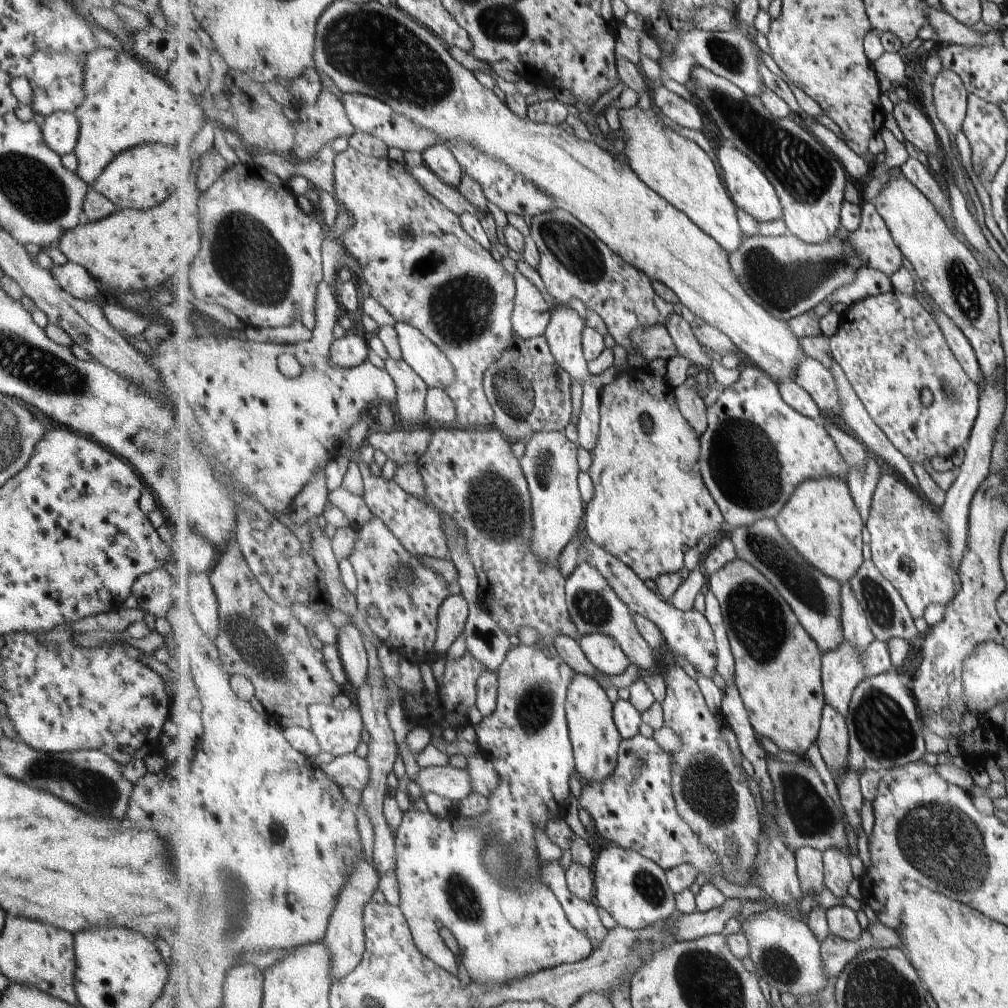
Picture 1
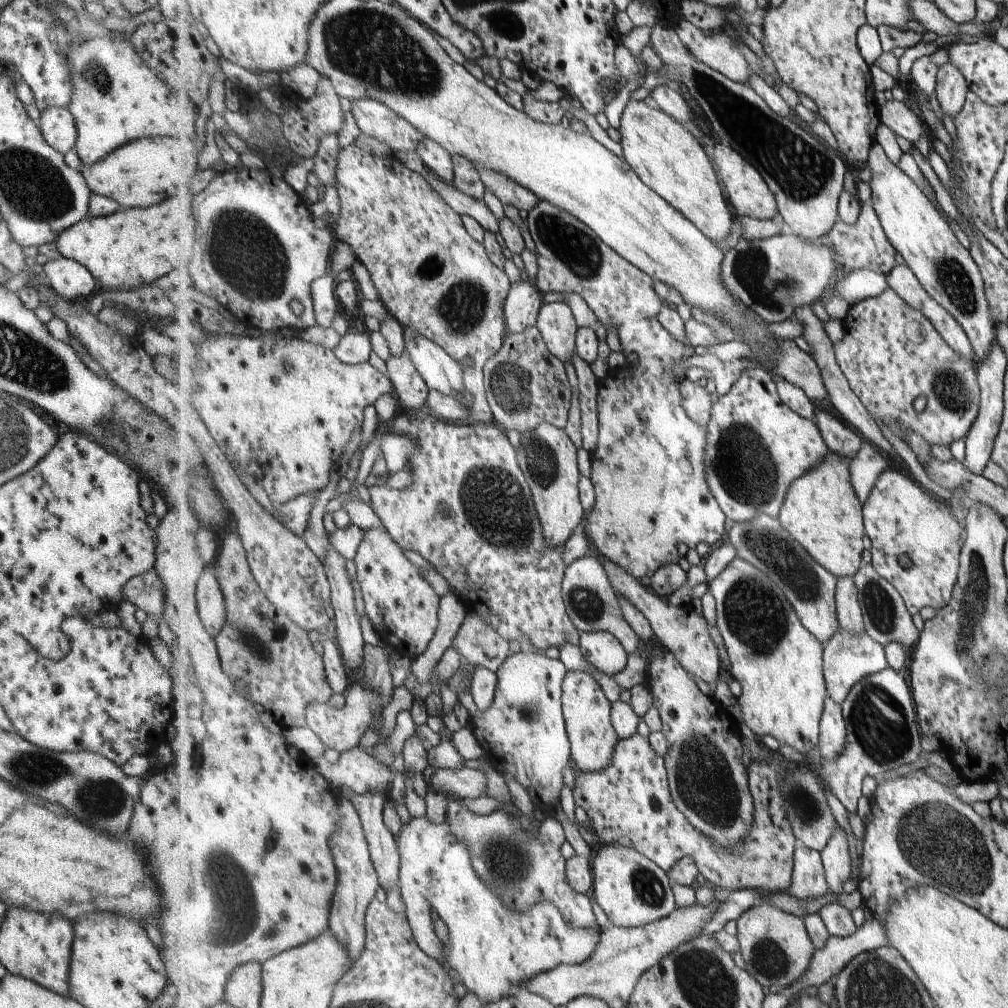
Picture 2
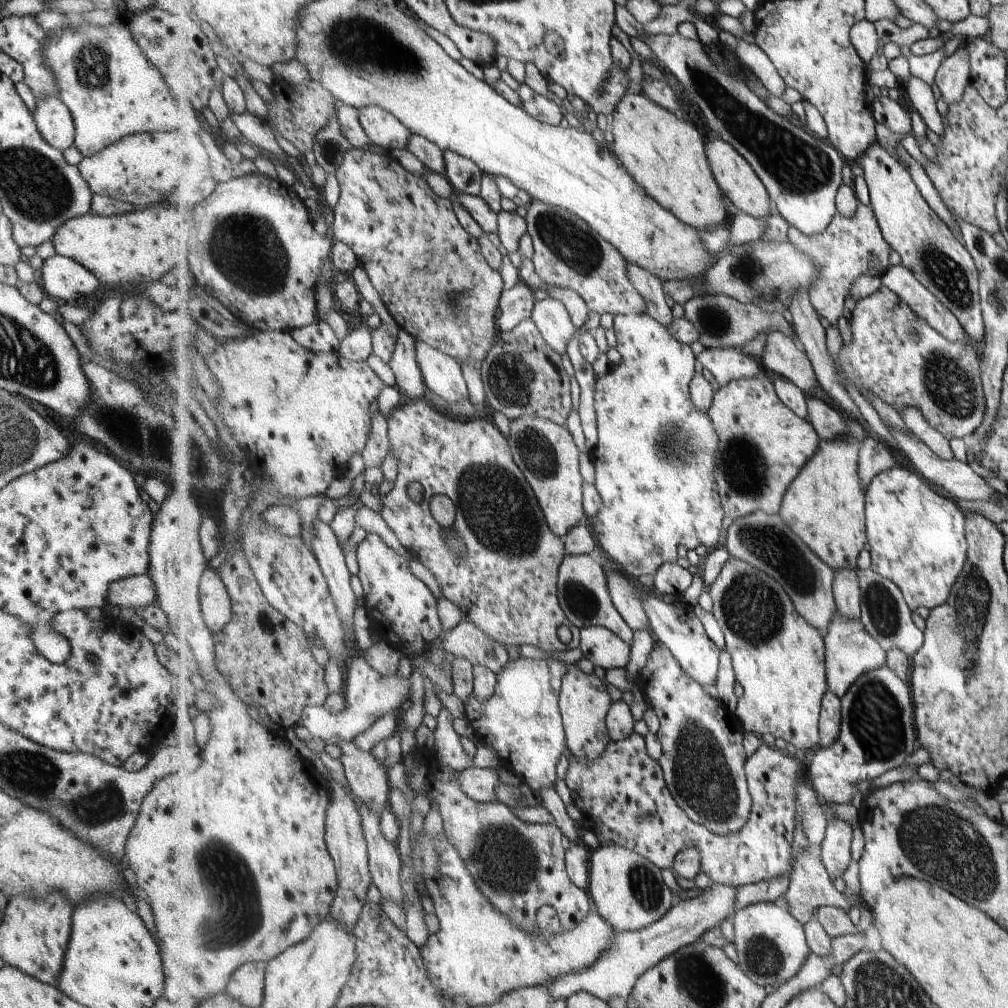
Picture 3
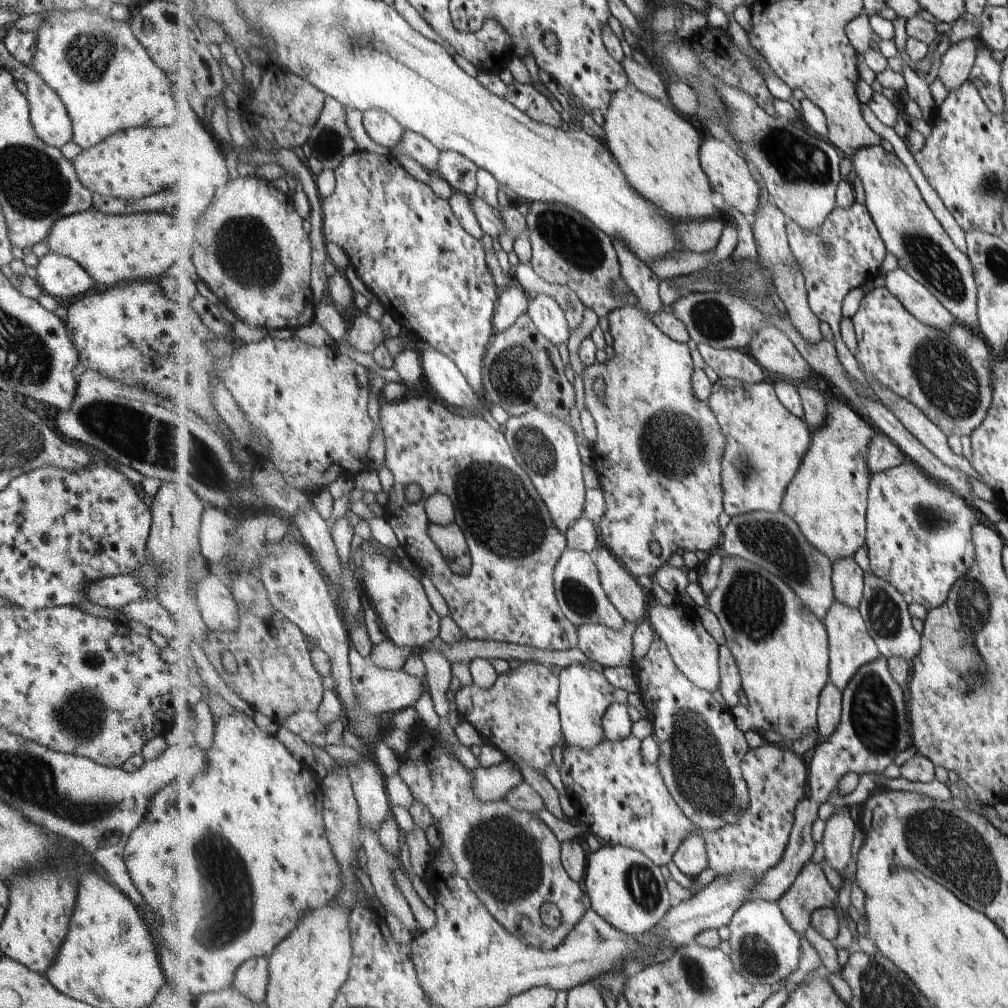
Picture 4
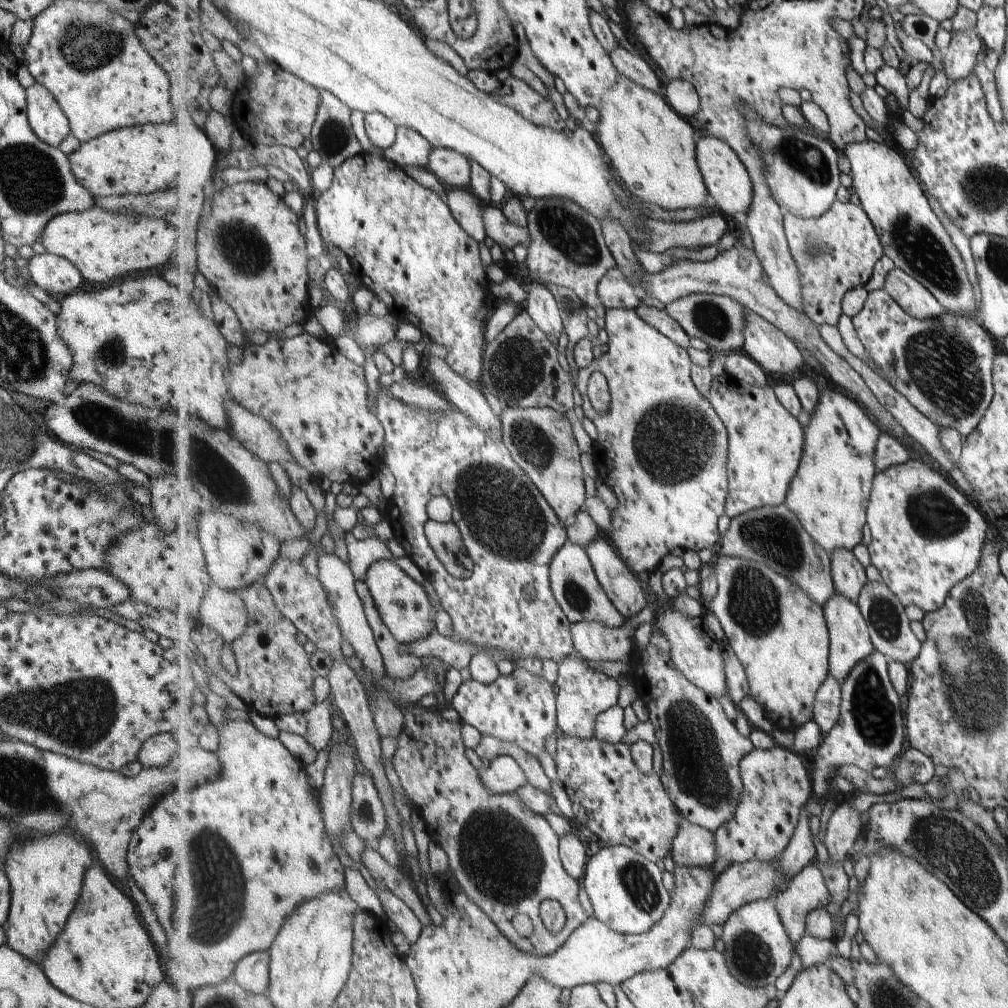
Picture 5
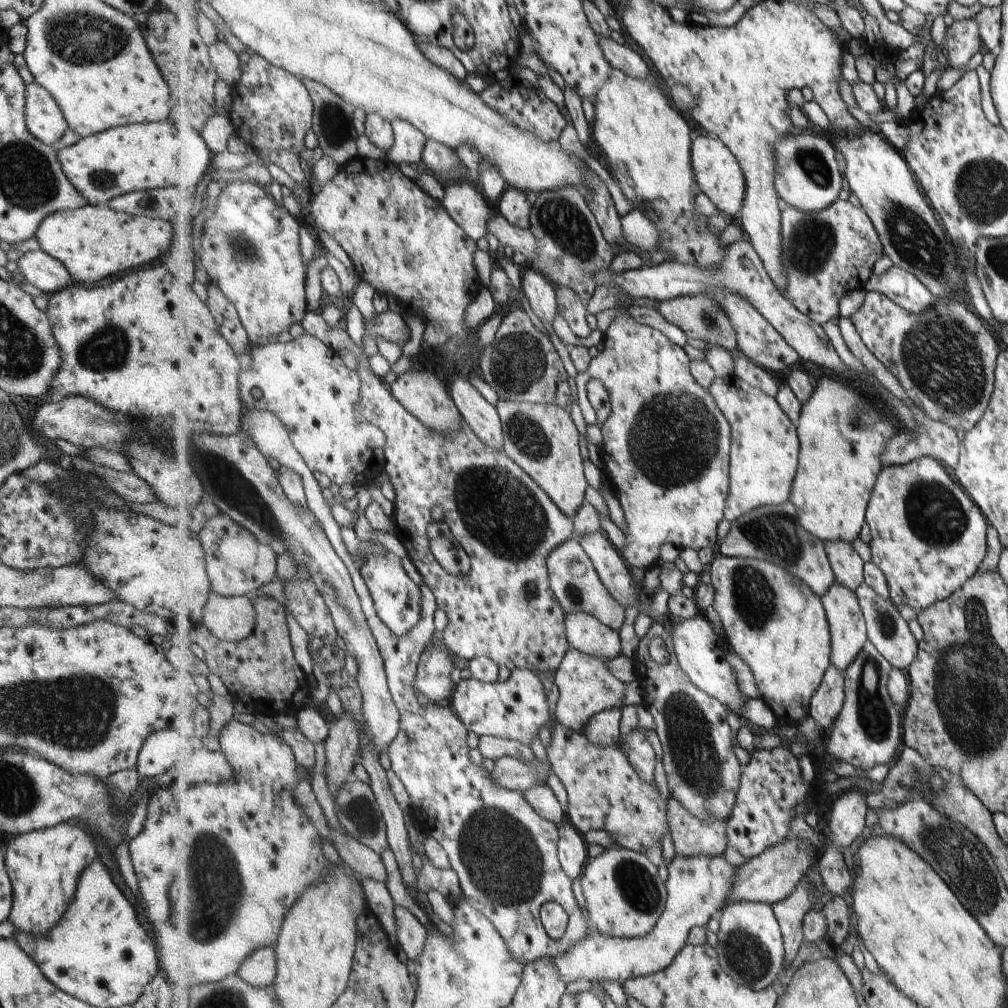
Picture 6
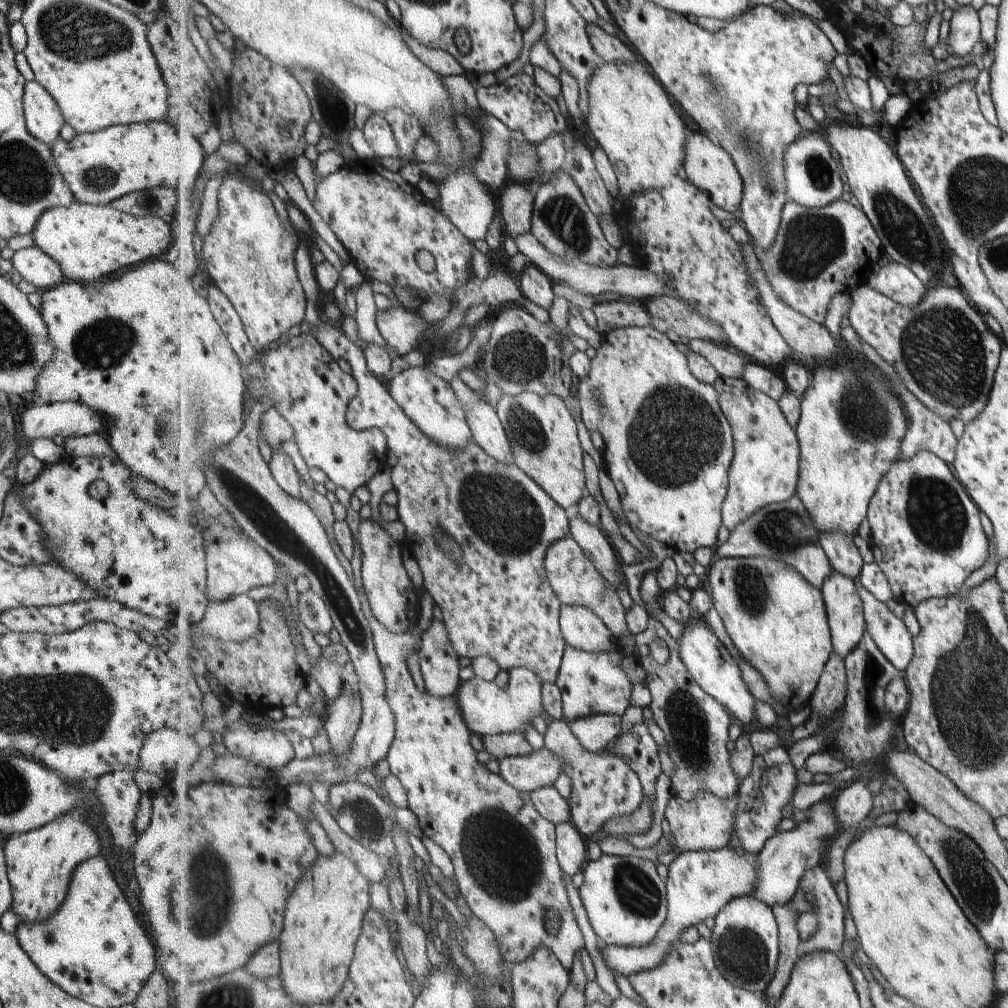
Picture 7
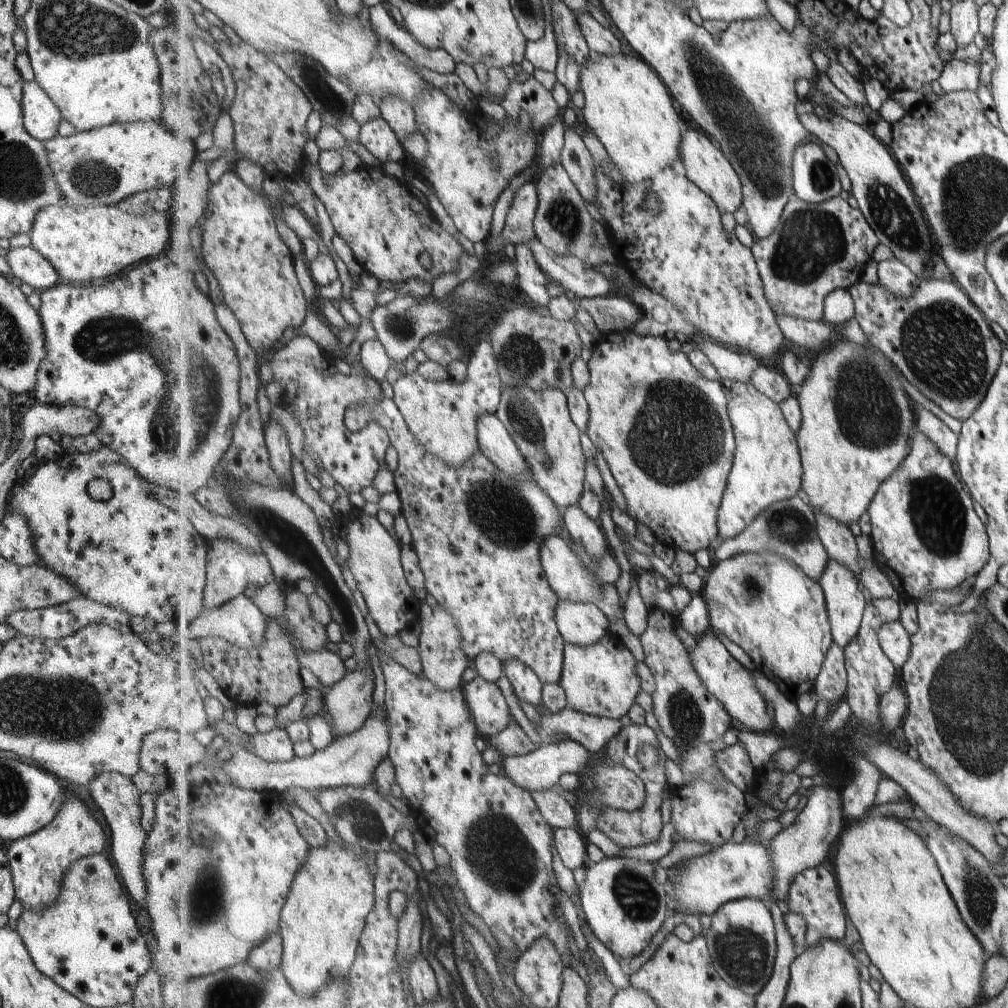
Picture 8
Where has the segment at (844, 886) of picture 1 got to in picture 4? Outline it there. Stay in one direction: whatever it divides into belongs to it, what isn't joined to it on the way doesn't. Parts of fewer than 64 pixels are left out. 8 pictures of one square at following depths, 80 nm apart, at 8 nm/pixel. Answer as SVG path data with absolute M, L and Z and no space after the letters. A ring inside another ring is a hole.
M843 810L837 811L831 815L826 821L826 831L824 834L824 840L822 846L824 847L824 854L827 863L831 868L835 869L839 874L843 873L847 864L851 863L851 854L853 854L853 842L855 842L855 826L859 825L859 822L854 822L851 818L849 811Z

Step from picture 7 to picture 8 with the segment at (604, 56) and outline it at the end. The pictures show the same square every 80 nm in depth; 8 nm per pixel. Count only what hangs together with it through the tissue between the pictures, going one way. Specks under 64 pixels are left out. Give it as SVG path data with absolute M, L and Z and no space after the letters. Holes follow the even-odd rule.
M577 11L575 14L594 55L614 55L621 52L619 38L609 28L605 28L595 16L591 16L588 11Z

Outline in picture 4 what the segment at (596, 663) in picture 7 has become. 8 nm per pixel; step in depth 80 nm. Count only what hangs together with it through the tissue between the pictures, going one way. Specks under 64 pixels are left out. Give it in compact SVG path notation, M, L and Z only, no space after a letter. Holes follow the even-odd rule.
M569 665L561 669L560 693L558 706L564 732L564 742L569 745L582 746L584 749L592 749L600 745L605 739L604 721L607 709L615 702L613 690L615 687L605 676L604 671L596 672L585 665Z

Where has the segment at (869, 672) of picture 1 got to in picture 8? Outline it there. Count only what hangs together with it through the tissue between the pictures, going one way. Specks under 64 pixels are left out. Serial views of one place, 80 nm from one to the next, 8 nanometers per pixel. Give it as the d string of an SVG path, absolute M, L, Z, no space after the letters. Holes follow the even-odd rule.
M833 558L828 562L820 578L821 586L828 602L828 613L832 624L834 642L845 648L859 633L866 609L865 594L861 592L862 583L859 575L848 566Z

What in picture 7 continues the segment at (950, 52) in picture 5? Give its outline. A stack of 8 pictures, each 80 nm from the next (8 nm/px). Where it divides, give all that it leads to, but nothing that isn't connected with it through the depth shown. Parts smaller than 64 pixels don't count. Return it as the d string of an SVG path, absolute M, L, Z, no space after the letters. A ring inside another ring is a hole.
M971 5L959 6L949 20L949 43L953 55L967 56L982 38L982 22L979 10Z

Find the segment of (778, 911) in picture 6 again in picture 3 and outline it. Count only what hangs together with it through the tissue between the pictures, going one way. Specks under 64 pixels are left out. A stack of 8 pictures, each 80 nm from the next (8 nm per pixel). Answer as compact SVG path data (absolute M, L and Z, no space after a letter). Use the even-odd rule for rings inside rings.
M807 852L798 857L797 864L791 872L790 887L783 899L784 906L800 923L807 924L813 920L816 910L821 907L837 907L848 912L849 908L854 906L855 894L849 899L844 898L840 892L835 890L829 876L828 868L821 856Z

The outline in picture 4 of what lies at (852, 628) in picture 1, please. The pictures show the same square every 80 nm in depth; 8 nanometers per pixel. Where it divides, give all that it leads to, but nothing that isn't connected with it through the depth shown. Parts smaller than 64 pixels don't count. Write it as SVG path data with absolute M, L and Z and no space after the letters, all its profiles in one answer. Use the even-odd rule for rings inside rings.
M843 557L833 562L833 582L836 600L859 609L864 595L866 572L853 557Z

